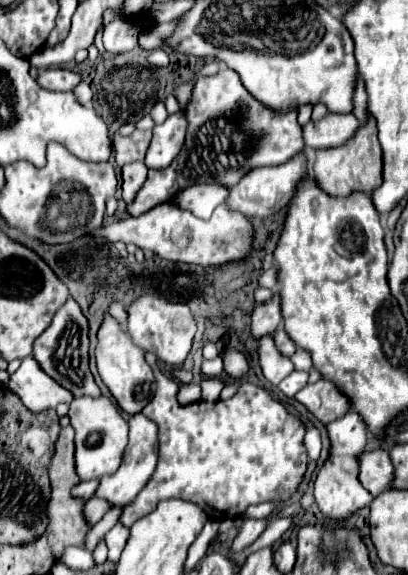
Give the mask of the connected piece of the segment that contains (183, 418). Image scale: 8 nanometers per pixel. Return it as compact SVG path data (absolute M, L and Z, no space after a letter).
M146 353L145 357L153 368L157 390L154 399L142 409L142 413L148 419L156 421L160 427L158 431L160 461L148 485L138 493L138 497L130 505L124 507L120 523L130 527L136 519L154 511L158 501L164 497L178 497L178 499L192 501L202 509L206 509L210 517L222 519L224 515L238 517L250 505L258 505L266 501L284 503L296 493L308 463L306 449L304 449L306 427L292 413L288 413L280 401L272 399L272 395L268 395L266 389L262 387L256 387L252 383L242 383L236 395L230 397L228 401L214 401L214 403L196 401L190 403L188 407L182 407L176 401L176 381L161 372L156 364L156 355Z

